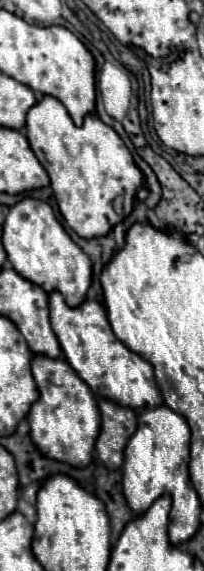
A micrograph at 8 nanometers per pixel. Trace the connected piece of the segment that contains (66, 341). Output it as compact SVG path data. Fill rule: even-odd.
M60 292L48 296L50 304L50 324L58 336L60 348L68 364L78 372L78 376L90 386L96 396L116 400L128 408L156 408L162 404L162 394L158 390L152 364L142 356L132 352L124 342L120 342L106 318L106 310L98 300L84 300L80 306L72 308L64 302Z

